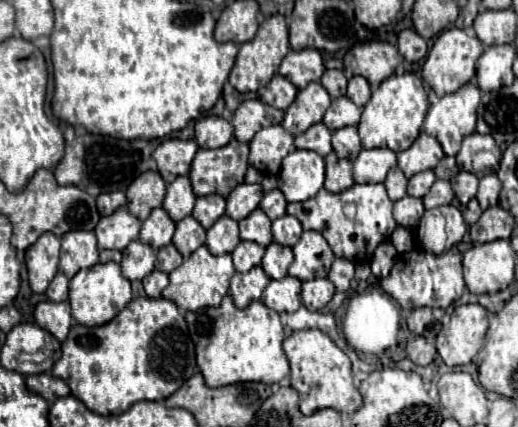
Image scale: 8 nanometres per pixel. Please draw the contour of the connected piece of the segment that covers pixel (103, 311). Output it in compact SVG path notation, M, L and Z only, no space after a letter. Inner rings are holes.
M97 263L93 267L81 269L69 283L69 305L71 315L77 323L85 327L105 325L117 313L121 313L131 301L131 283L121 275L121 267L117 263Z

